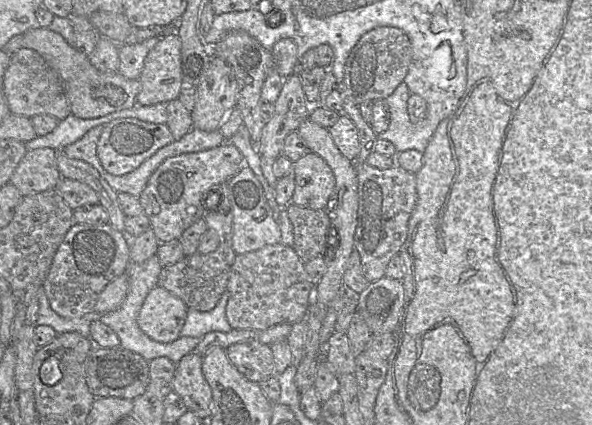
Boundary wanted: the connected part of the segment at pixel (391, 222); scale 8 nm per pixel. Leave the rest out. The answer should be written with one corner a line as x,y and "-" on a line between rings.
356,163
358,181
357,225
354,234
354,249
360,256
363,275
373,282
385,276
390,260
400,253
406,240
408,223
416,204
415,174
395,164
388,169
378,169
367,163

